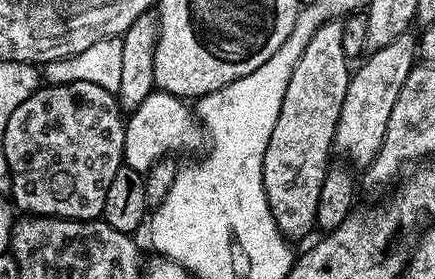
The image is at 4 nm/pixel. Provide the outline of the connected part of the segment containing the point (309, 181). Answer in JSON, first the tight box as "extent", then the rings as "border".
{"extent":[263,20,353,240],"border":[[[332,20],[317,28],[309,44],[305,44],[305,52],[301,52],[301,60],[297,60],[293,76],[289,76],[289,88],[285,88],[285,100],[281,100],[281,112],[277,116],[277,124],[273,124],[273,136],[269,136],[269,144],[265,148],[263,183],[269,212],[273,212],[277,228],[289,240],[303,238],[310,230],[316,229],[318,197],[325,183],[327,169],[333,162],[337,120],[341,116],[341,104],[345,104],[345,92],[353,73],[349,59],[345,56],[345,48],[341,48],[342,31],[343,22]]]}

